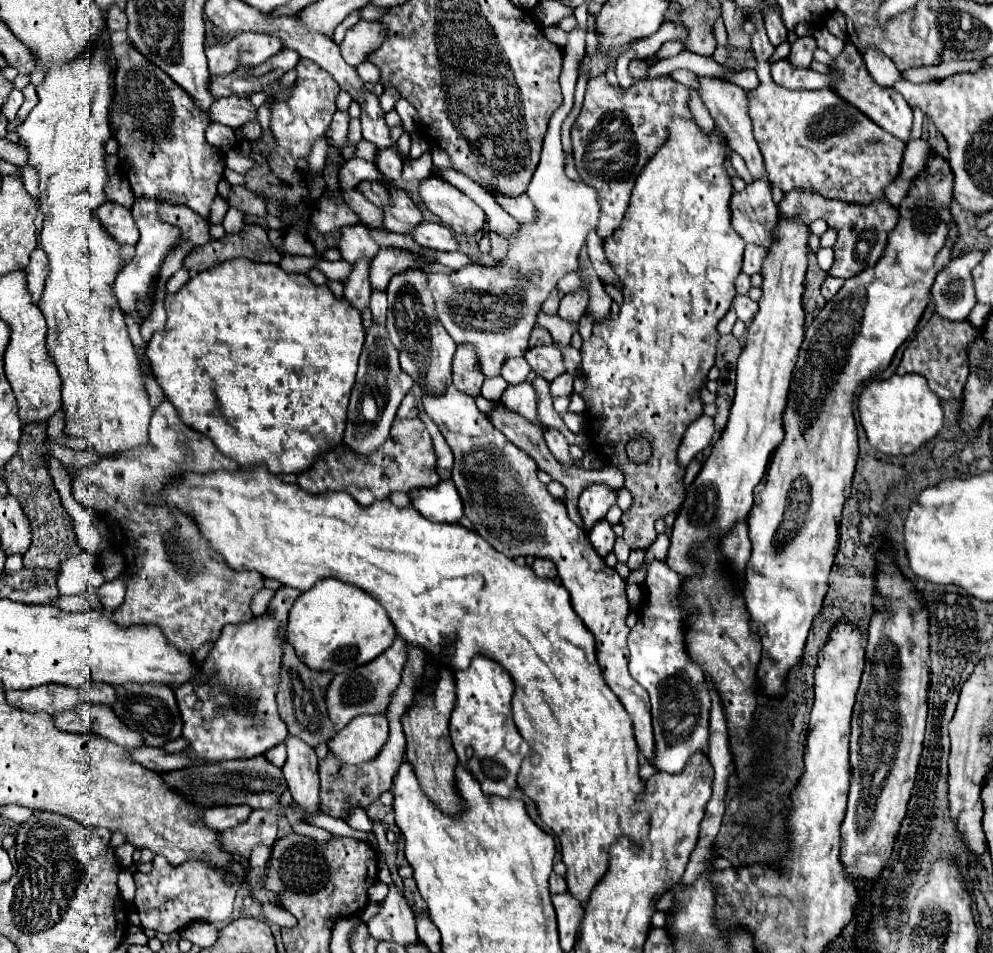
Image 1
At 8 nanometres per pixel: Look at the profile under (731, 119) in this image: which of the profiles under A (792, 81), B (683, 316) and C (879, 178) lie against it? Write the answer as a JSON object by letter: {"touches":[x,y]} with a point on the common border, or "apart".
{"A":"apart","B":{"touches":[725,143]},"C":{"touches":[753,135]}}

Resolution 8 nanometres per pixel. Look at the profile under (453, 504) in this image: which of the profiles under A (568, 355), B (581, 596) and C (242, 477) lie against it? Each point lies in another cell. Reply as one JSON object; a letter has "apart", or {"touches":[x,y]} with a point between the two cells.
{"A":"apart","B":{"touches":[459,496]},"C":{"touches":[430,519]}}

